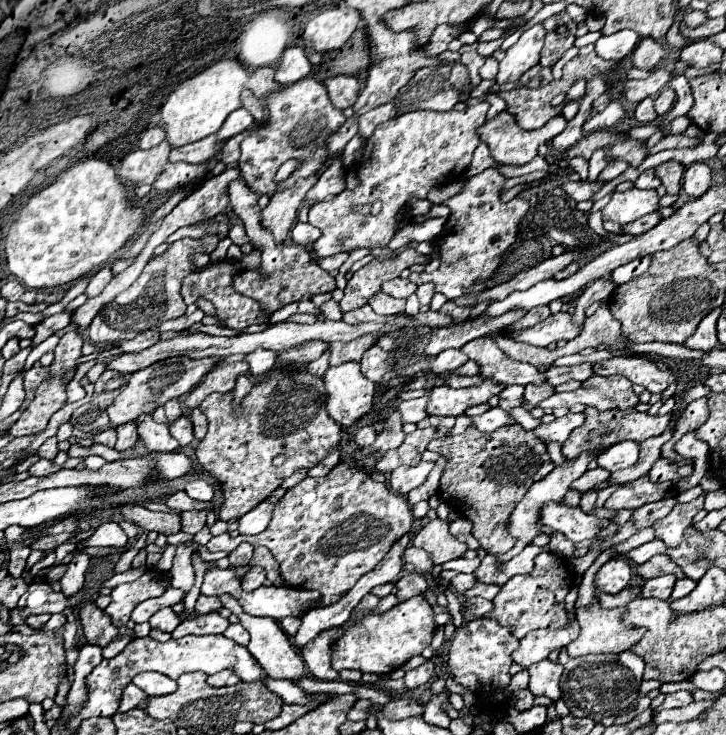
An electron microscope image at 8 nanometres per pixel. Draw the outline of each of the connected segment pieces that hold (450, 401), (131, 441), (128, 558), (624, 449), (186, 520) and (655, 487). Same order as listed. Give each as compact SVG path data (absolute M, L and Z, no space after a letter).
M485 379L483 383L467 389L453 389L449 385L433 387L431 397L427 403L427 413L429 415L463 415L467 407L487 403L489 397L499 395L503 391L503 385L493 383Z
M125 423L117 427L117 443L115 443L117 451L127 451L135 447L135 443L137 443L137 429L133 423Z
M147 533L139 535L139 537L137 537L137 541L133 541L131 549L124 552L118 560L114 569L115 573L123 573L132 568L132 562L138 552L143 549L143 545L145 545L145 539L147 539Z
M621 441L621 443L601 451L599 457L597 457L597 463L613 473L613 471L627 469L627 467L635 465L637 459L639 459L639 443L635 443L635 441Z
M211 503L211 509L203 509L203 511L185 511L181 513L181 519L183 519L183 531L195 535L199 533L203 527L205 527L205 519L209 515L209 511L213 511L215 505Z
M641 477L631 483L619 485L613 495L605 501L605 509L639 509L645 503L659 501L667 493L669 483L653 483L649 477Z

